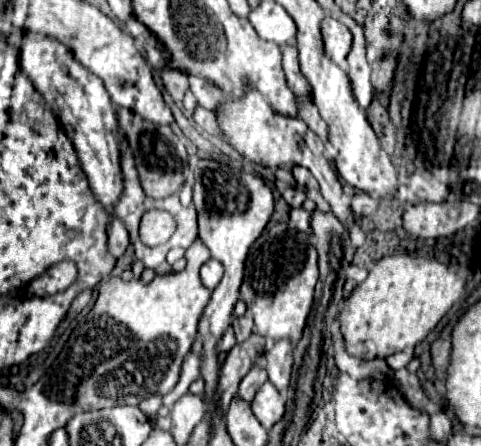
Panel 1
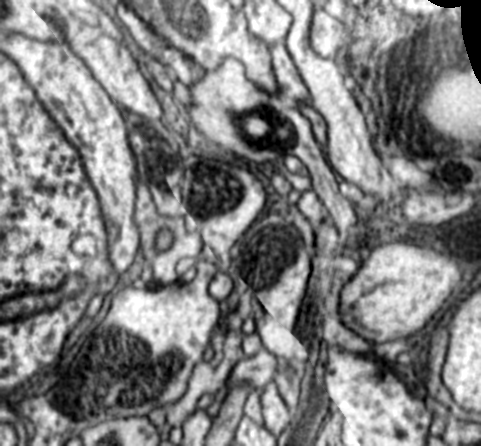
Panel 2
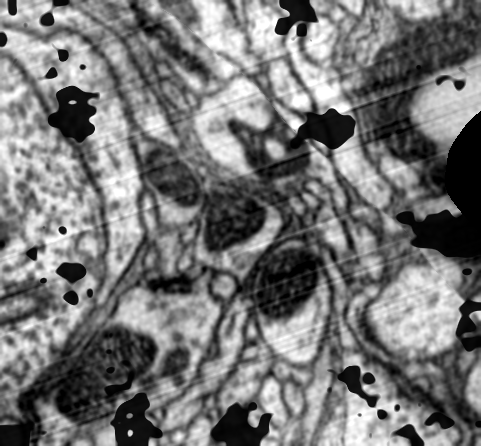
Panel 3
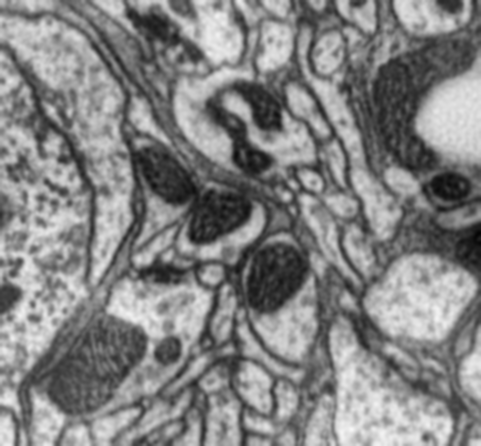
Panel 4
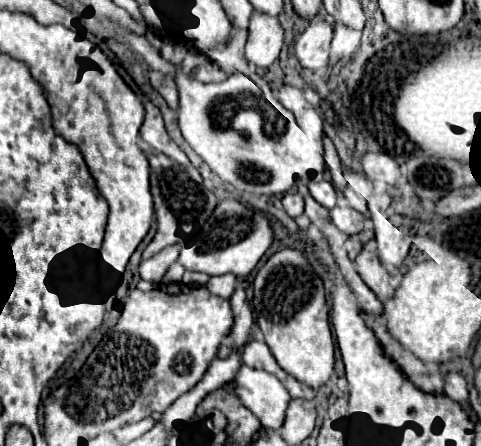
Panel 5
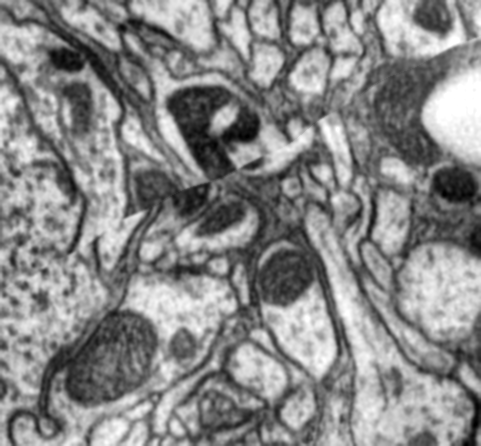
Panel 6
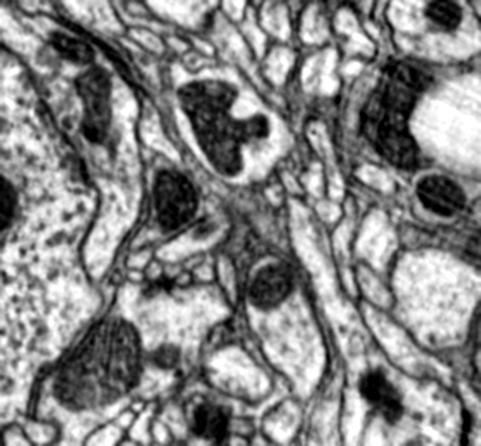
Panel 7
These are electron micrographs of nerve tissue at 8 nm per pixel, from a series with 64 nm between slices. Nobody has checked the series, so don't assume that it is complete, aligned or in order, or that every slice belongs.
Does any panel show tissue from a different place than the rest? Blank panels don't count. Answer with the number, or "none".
none

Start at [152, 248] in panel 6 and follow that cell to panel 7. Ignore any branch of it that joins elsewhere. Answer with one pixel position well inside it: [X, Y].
[135, 262]

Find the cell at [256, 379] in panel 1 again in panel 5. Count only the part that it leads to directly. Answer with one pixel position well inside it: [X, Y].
[269, 444]

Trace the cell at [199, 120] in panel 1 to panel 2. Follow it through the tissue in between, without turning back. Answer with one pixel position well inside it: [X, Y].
[182, 94]

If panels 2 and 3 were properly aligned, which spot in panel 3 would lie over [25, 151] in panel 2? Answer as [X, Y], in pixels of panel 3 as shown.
[27, 150]

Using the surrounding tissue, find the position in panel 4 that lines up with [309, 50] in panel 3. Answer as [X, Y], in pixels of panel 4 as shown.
[320, 60]

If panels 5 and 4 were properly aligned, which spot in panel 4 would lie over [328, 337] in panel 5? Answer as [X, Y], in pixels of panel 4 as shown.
[316, 325]

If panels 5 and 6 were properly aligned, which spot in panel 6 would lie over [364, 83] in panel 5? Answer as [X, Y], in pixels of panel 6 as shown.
[389, 88]

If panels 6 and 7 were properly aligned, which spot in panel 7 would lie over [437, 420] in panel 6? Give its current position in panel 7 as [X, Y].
[424, 427]

